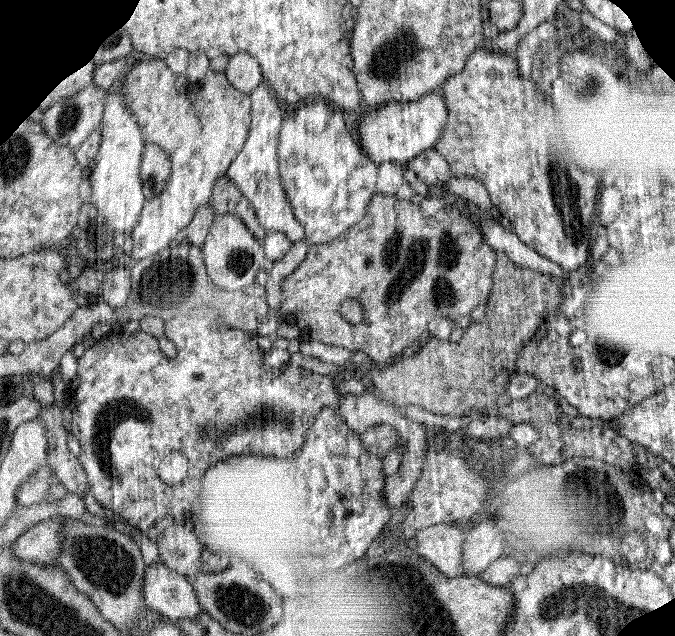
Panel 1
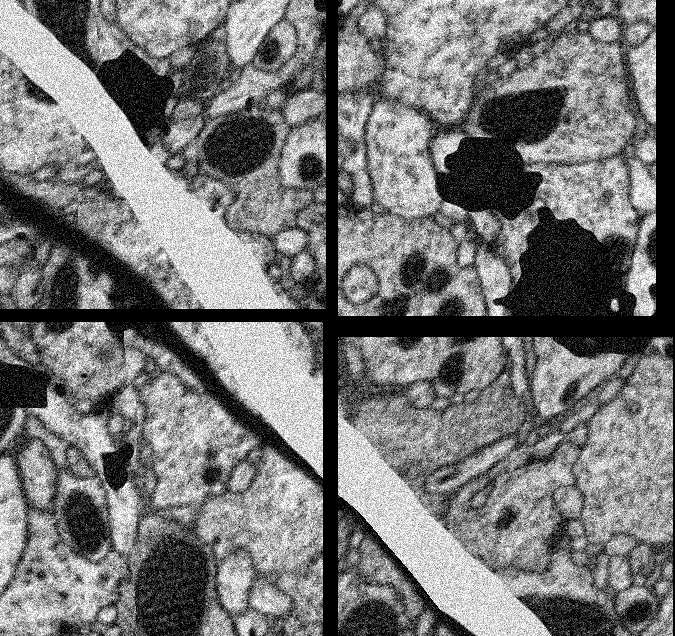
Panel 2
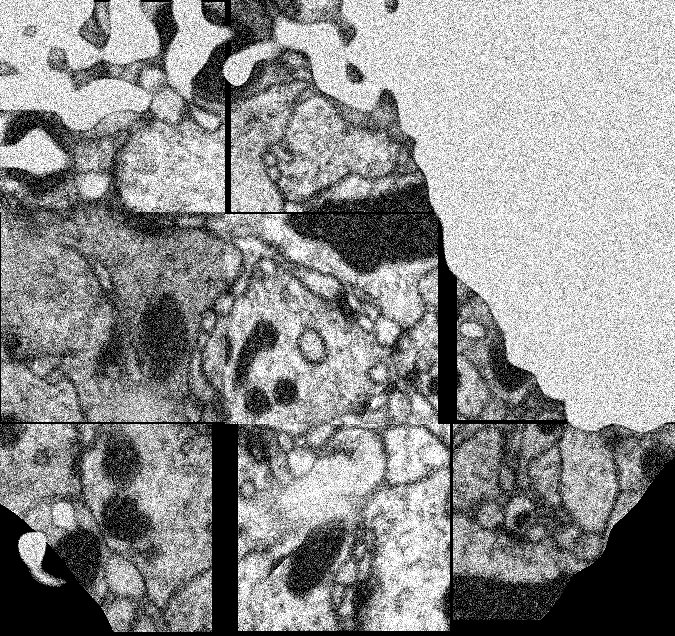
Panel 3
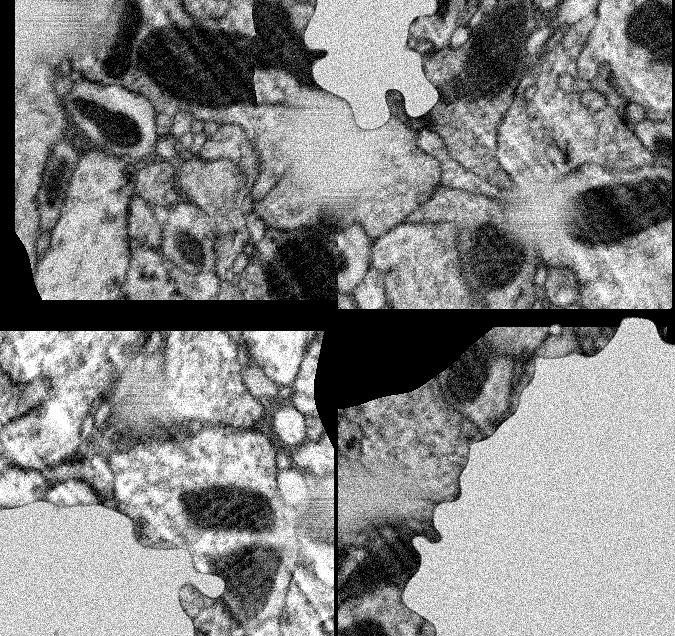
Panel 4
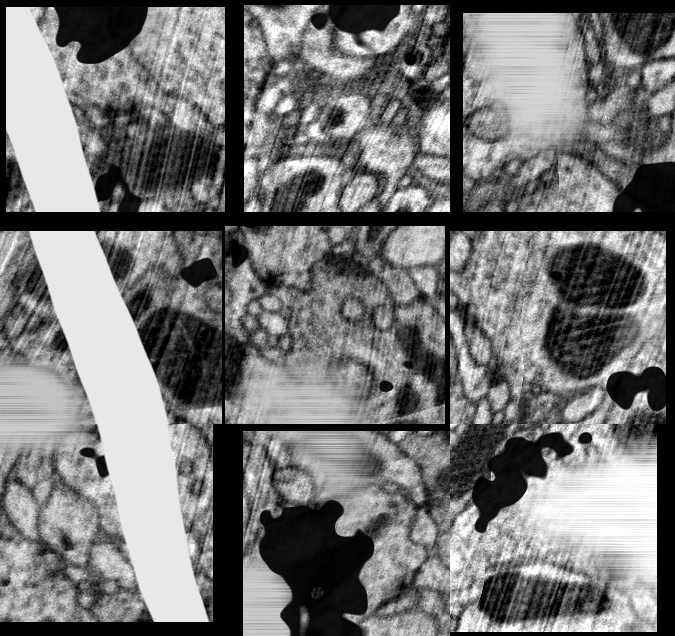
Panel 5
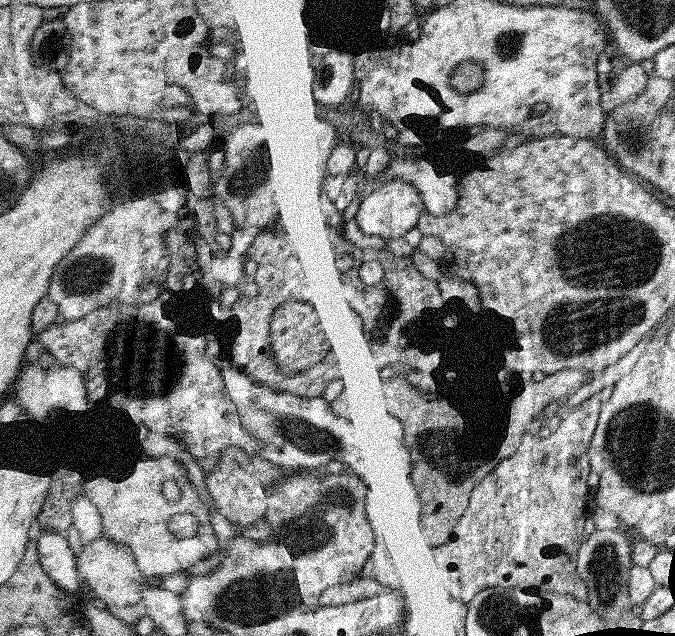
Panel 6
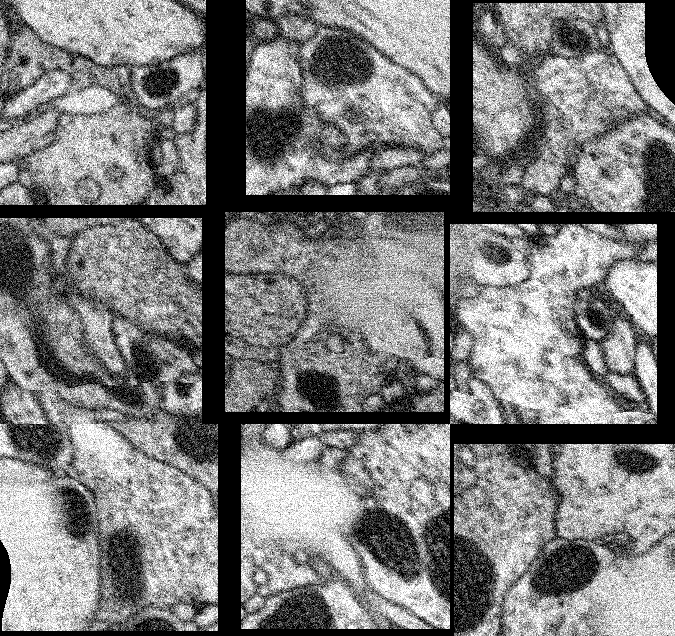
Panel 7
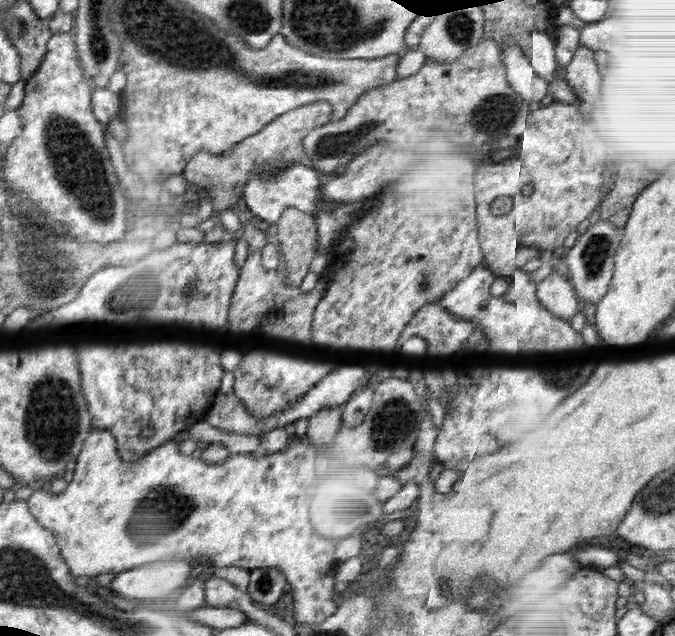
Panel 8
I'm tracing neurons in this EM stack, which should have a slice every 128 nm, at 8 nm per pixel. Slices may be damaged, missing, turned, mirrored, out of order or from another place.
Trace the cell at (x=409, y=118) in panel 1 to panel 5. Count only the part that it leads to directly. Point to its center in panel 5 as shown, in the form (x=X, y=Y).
(x=425, y=233)

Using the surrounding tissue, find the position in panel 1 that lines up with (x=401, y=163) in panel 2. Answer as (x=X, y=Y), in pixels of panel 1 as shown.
(x=326, y=178)

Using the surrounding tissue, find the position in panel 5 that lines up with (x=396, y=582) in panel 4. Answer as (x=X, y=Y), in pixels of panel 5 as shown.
(x=142, y=191)

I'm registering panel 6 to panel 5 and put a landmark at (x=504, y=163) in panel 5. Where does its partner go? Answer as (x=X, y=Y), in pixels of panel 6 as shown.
(x=483, y=118)

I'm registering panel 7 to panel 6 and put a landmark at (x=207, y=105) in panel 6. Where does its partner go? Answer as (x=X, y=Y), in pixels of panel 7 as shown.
(x=510, y=184)

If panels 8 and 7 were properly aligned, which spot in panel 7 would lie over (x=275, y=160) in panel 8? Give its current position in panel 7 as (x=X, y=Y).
(x=187, y=440)

